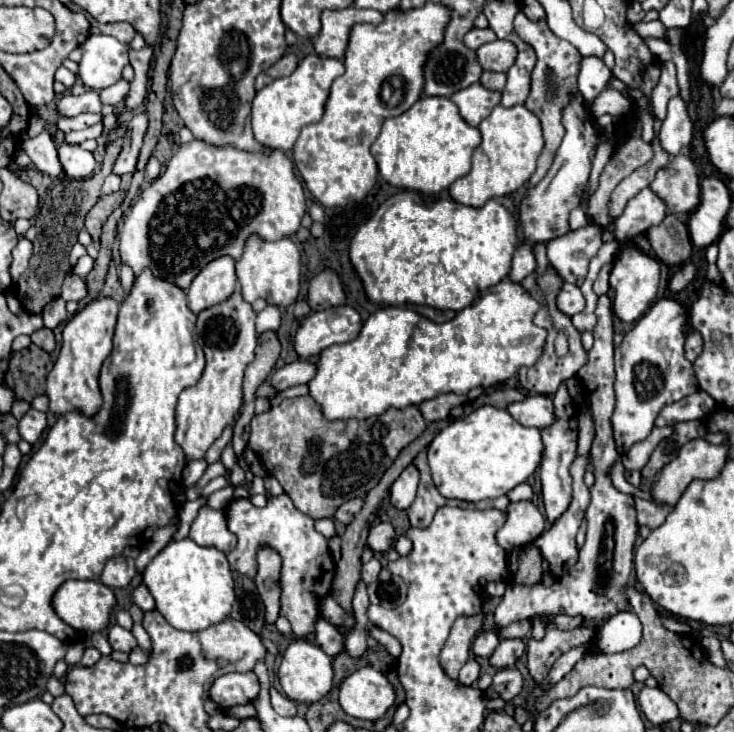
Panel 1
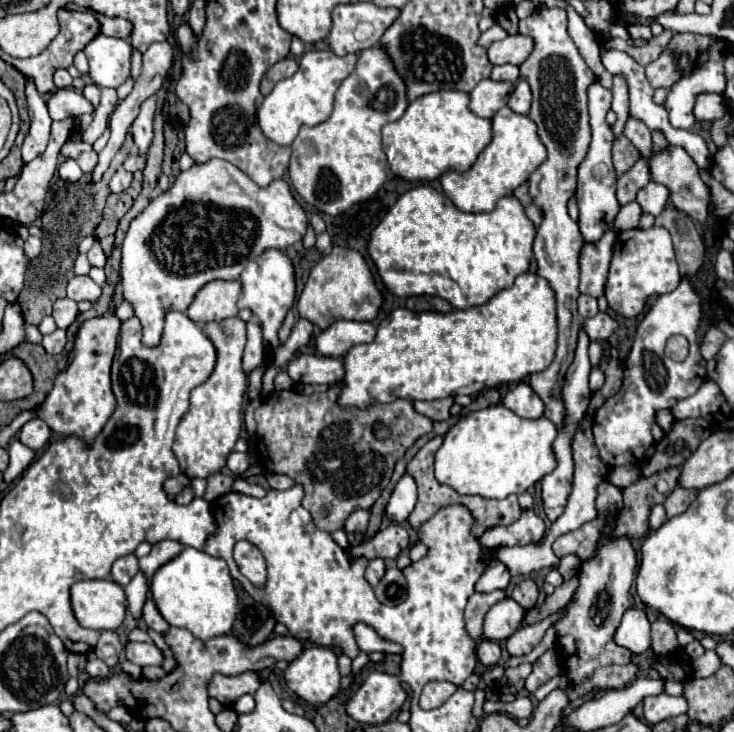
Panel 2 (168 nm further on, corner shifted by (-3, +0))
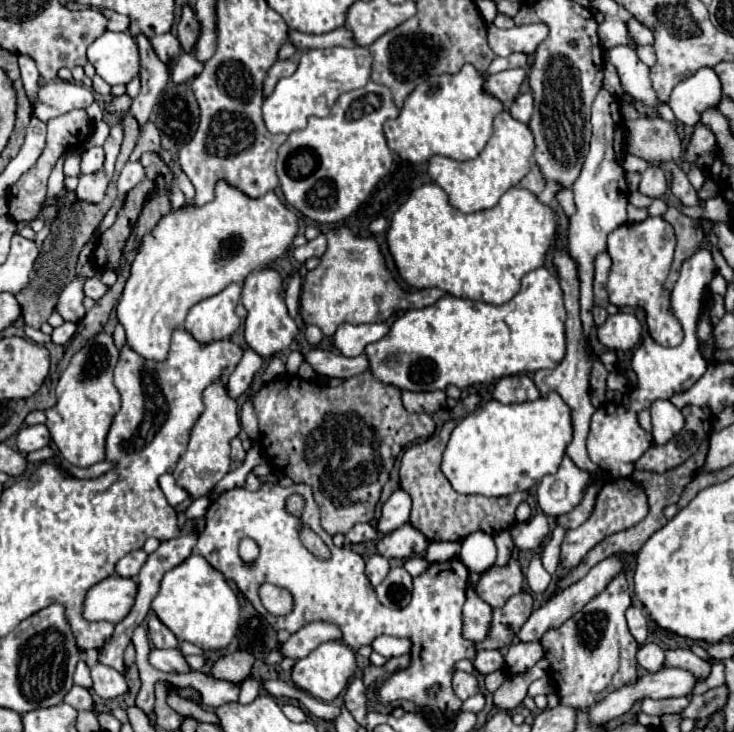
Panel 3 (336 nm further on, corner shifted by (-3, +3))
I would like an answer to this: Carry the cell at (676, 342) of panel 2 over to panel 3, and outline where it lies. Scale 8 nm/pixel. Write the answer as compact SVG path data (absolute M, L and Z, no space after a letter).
M649 217L641 223L625 223L617 227L607 239L607 253L613 259L607 281L609 301L617 307L641 305L646 312L651 337L663 347L677 347L684 337L679 321L669 311L669 291L665 289L665 279L673 261L673 249L675 233L663 217Z

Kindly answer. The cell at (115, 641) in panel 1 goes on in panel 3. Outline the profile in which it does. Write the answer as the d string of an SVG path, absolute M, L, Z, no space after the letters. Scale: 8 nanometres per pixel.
M151 647L149 663L155 669L159 669L159 671L179 671L179 673L189 671L189 665L185 663L183 655L177 649L157 649L157 647Z

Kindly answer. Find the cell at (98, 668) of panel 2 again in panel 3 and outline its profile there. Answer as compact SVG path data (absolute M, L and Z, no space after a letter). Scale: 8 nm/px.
M103 663L91 667L91 679L93 679L93 691L103 699L113 699L117 695L129 693L125 677L117 673L113 667L107 667Z

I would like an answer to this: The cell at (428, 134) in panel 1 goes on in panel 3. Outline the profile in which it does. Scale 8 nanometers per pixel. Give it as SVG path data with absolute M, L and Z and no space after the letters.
M467 65L455 75L441 75L415 87L399 117L385 123L389 149L413 165L423 165L435 155L455 161L475 159L493 135L493 119L503 111L501 101L483 91L483 79Z

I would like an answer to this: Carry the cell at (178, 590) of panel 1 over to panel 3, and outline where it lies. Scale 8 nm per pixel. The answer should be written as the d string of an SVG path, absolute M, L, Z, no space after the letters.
M189 555L181 565L165 573L161 589L153 599L153 611L179 641L189 641L201 649L223 649L239 630L240 605L227 579L205 557Z

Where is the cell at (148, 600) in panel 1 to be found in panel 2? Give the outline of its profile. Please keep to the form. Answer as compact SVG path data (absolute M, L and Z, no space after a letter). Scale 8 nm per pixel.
M153 600L145 602L145 606L143 606L143 620L145 620L145 624L151 630L155 630L159 634L165 634L169 630L169 624L163 620L163 616L159 614L159 610L157 610L157 606L155 606Z

